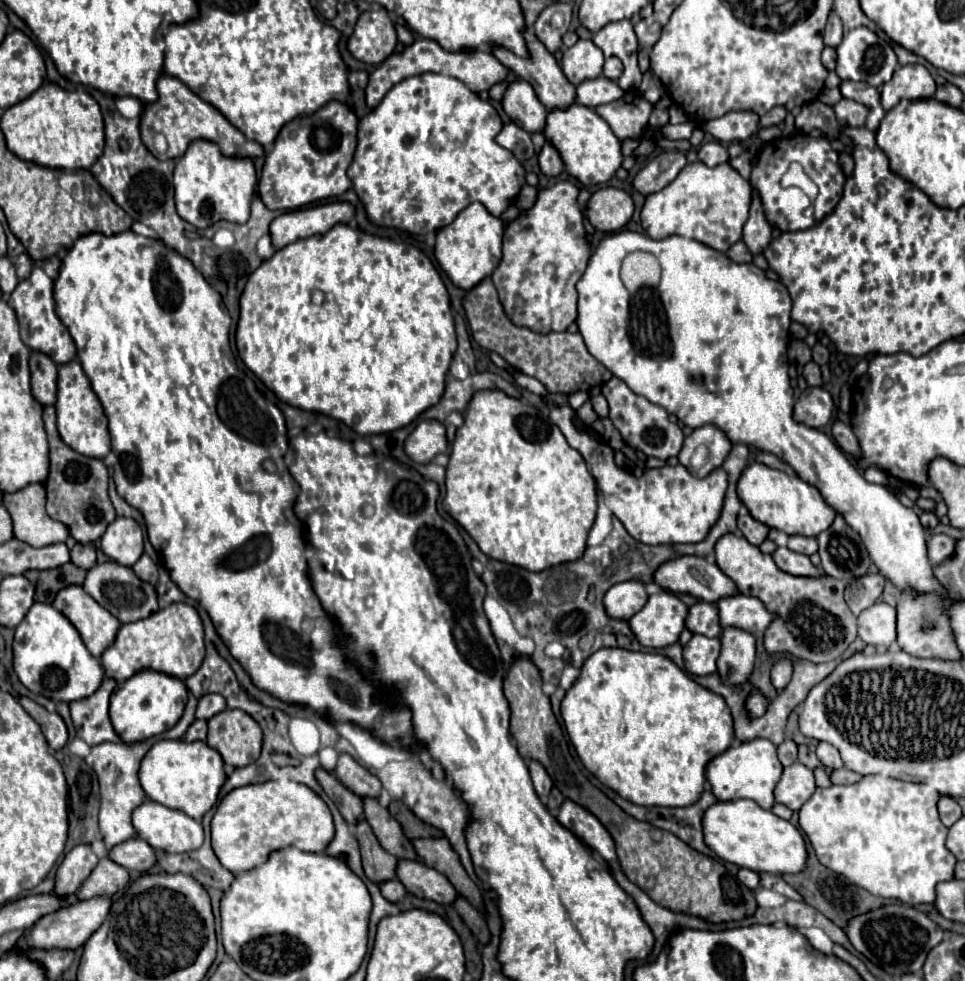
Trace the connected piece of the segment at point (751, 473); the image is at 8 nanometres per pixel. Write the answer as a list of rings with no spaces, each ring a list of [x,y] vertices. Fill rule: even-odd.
[[[752,462],[742,470],[736,490],[738,498],[750,510],[752,518],[790,536],[816,536],[822,530],[828,530],[836,516],[836,512],[820,498],[820,492],[814,486],[808,486],[808,482],[800,480],[798,476],[788,476],[786,472],[768,468],[760,462]]]

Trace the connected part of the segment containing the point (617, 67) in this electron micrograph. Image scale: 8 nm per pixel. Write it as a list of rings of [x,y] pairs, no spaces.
[[[612,56],[612,58],[608,58],[606,62],[604,62],[604,72],[602,72],[606,78],[610,78],[610,80],[618,80],[620,78],[620,74],[622,74],[622,62],[616,58],[616,56]]]

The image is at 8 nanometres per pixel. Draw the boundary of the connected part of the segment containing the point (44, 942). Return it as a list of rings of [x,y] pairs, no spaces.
[[[96,896],[90,900],[76,900],[74,904],[60,908],[44,918],[40,918],[30,936],[22,940],[22,948],[26,946],[34,946],[34,948],[62,948],[62,950],[76,950],[80,948],[104,922],[104,918],[108,916],[112,906],[112,896]]]

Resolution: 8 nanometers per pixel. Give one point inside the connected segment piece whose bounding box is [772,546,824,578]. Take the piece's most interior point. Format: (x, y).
(796, 564)

